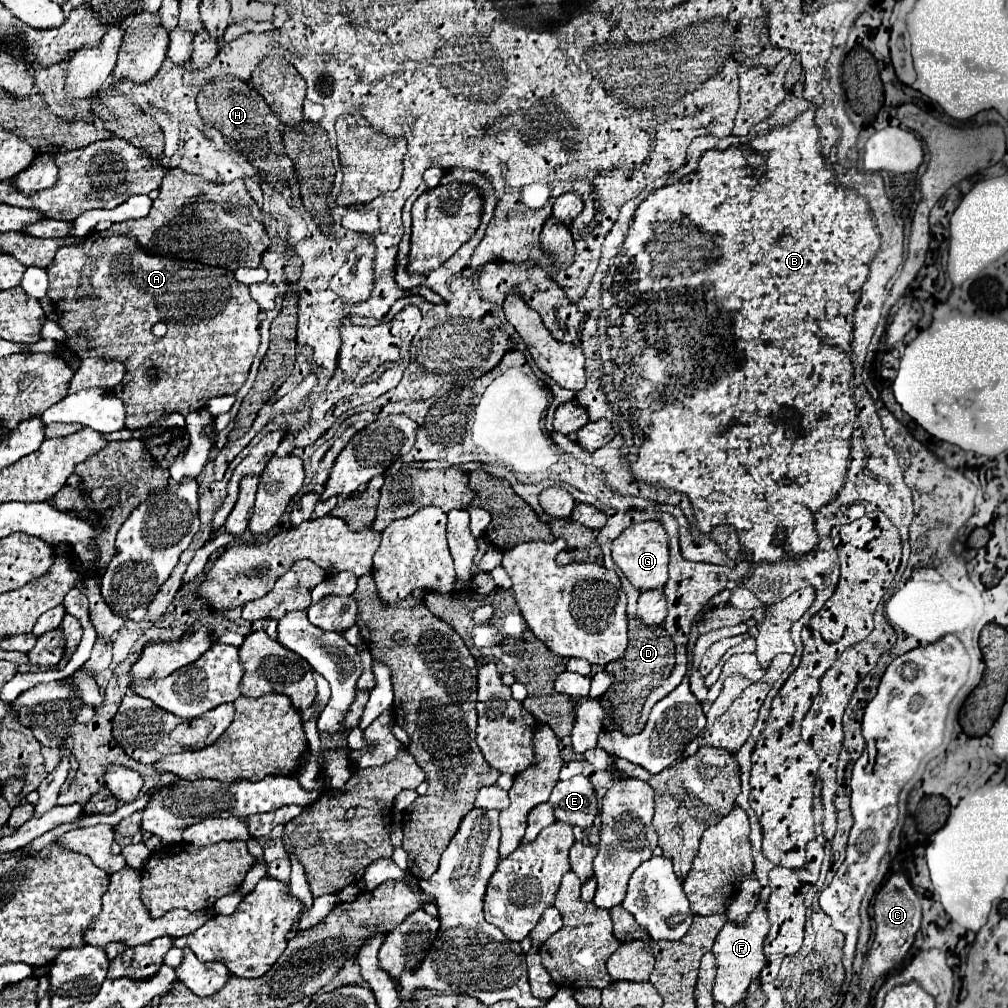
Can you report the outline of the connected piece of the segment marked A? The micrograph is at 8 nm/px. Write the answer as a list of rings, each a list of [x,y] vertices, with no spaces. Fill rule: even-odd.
[[[92,233],[92,237],[82,243],[64,243],[58,247],[58,253],[54,255],[52,263],[46,267],[48,273],[48,297],[60,307],[62,317],[58,319],[58,325],[68,333],[68,341],[66,345],[80,357],[104,357],[104,359],[122,359],[122,363],[126,363],[126,375],[122,379],[122,383],[114,389],[114,395],[118,395],[124,405],[126,405],[126,429],[136,431],[136,429],[150,429],[152,425],[156,425],[162,417],[168,417],[170,413],[182,413],[182,415],[190,415],[192,411],[198,411],[206,405],[208,399],[218,397],[218,395],[230,395],[236,393],[250,371],[252,359],[258,351],[260,345],[260,335],[258,335],[258,313],[260,307],[258,303],[250,297],[248,287],[238,283],[234,279],[232,271],[224,271],[218,267],[210,267],[210,265],[202,265],[196,261],[184,261],[184,259],[174,259],[174,257],[158,257],[158,255],[150,255],[146,253],[138,241],[130,235],[108,235],[108,237],[100,237],[98,233]],[[164,321],[168,325],[168,333],[160,339],[156,339],[152,335],[152,325]]]

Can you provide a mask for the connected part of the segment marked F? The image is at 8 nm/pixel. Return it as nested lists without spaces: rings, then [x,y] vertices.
[[[762,903],[756,905],[756,909],[740,923],[730,921],[724,925],[724,929],[718,933],[712,953],[716,957],[716,983],[714,983],[714,999],[722,1003],[724,1007],[732,1007],[744,999],[744,993],[754,977],[760,975],[764,967],[764,939],[768,935],[770,921],[766,907]]]

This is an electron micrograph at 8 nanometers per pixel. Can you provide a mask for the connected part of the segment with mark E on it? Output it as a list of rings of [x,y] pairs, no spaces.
[[[584,775],[560,781],[550,795],[550,803],[554,805],[558,821],[578,825],[582,829],[592,827],[592,821],[598,815],[598,797],[594,785]]]

